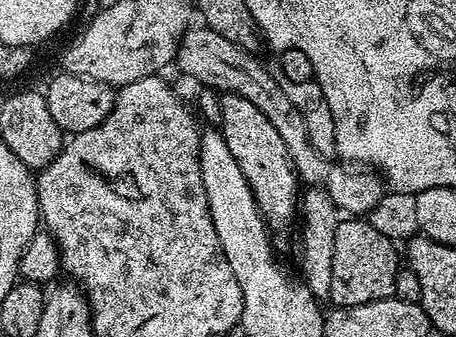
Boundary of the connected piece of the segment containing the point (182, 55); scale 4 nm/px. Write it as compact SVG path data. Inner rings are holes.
M199 25L186 30L178 45L177 65L199 81L208 82L213 89L225 93L237 93L243 99L255 103L259 111L279 131L283 143L287 143L287 151L297 169L297 176L309 185L322 185L321 189L311 189L302 194L299 201L299 219L301 225L301 271L302 280L318 299L328 298L331 285L331 262L334 255L335 231L339 214L335 204L345 215L367 215L379 203L383 196L383 181L376 172L366 171L361 167L350 167L336 160L325 160L308 139L307 127L299 111L287 101L282 88L275 83L266 69L264 60L256 61L254 54L242 45L231 43L231 39L223 39L219 31L211 31Z

